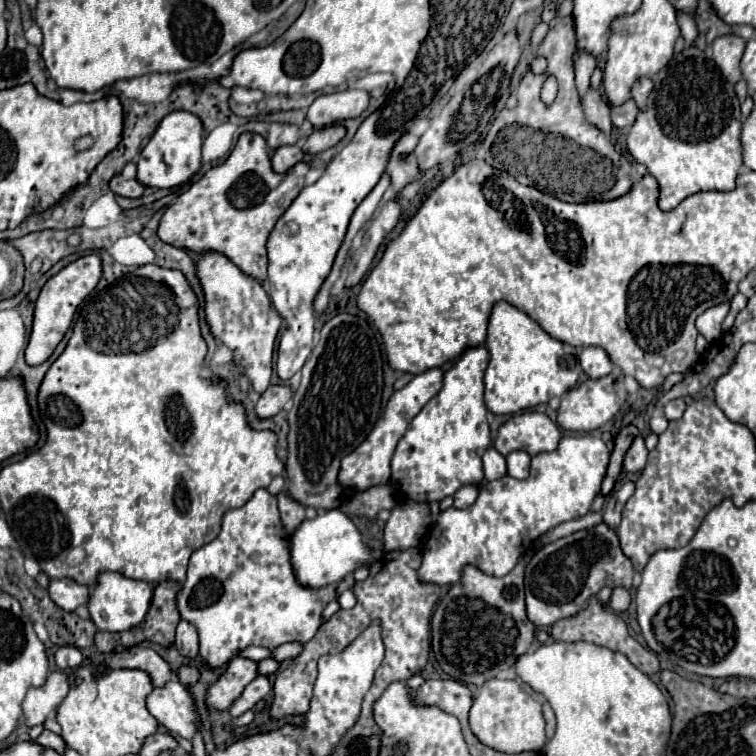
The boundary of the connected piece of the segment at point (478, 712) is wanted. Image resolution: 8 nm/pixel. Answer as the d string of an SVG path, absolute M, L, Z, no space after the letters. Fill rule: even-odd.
M514 664L509 669L503 669L497 677L479 685L479 693L474 691L469 723L471 723L471 729L477 735L477 739L491 749L497 749L503 753L541 751L547 743L545 719L541 713L541 705L533 697L523 693L517 681L507 681L518 677ZM510 669L512 675L509 674ZM504 677L506 681L504 681Z

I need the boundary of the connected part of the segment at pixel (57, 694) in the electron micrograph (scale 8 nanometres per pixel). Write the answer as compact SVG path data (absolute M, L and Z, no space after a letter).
M53 671L45 685L29 689L25 701L23 701L23 717L27 727L43 725L45 719L59 707L59 703L65 699L69 693L69 683L67 683L67 673Z

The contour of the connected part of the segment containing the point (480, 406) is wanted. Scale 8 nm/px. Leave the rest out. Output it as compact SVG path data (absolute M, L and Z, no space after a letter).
M485 345L469 347L443 377L443 389L421 409L401 437L393 461L391 481L415 501L441 501L469 483L483 483L481 457L491 447L487 407L483 401L483 373L489 363Z

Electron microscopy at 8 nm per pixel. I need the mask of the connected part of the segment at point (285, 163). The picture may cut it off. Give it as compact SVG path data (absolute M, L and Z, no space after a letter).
M283 145L281 149L275 149L271 163L273 163L273 169L275 169L277 173L285 173L285 171L289 171L295 163L303 161L303 157L305 157L305 153L303 153L301 147L297 147L297 145Z

